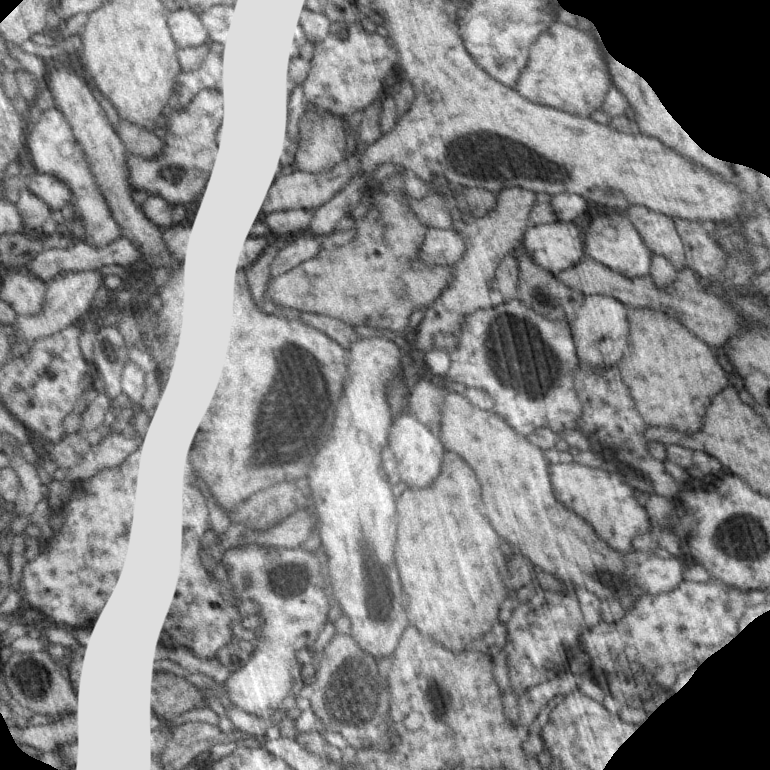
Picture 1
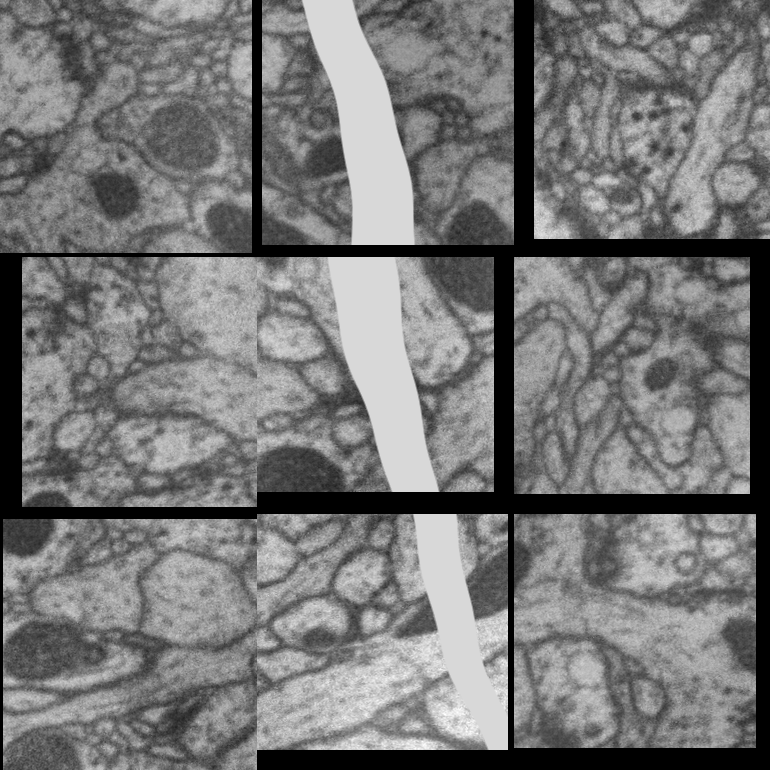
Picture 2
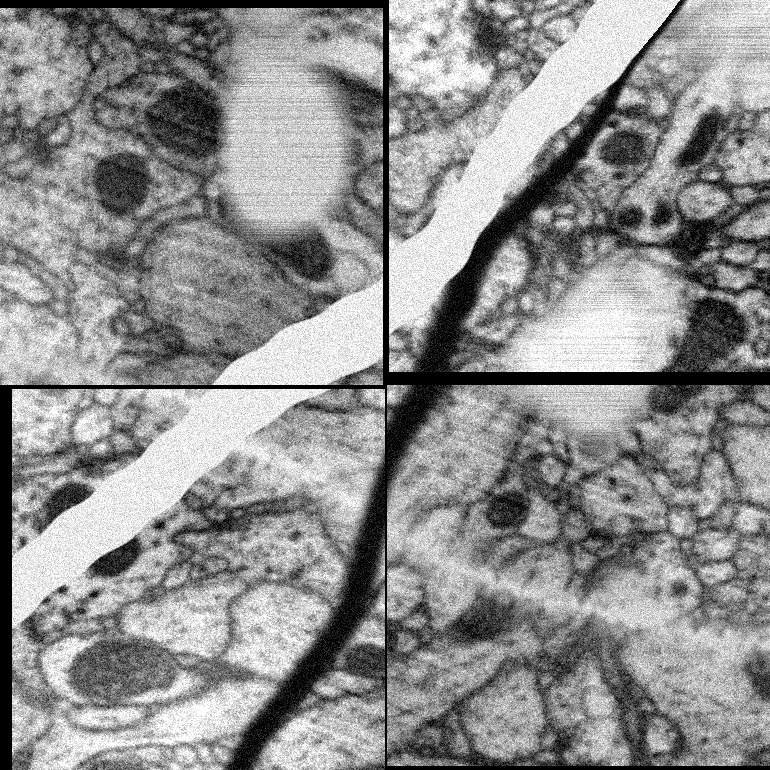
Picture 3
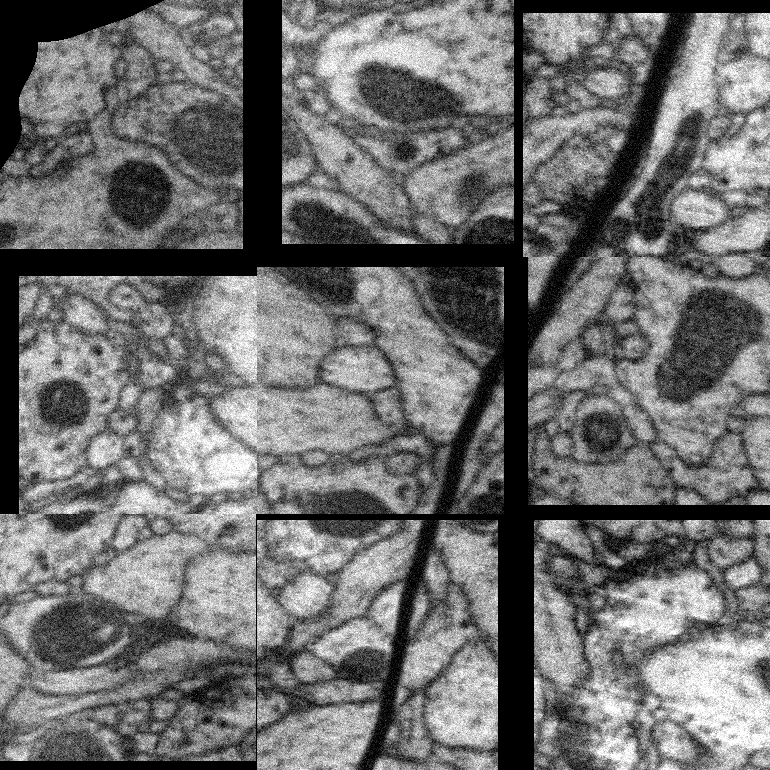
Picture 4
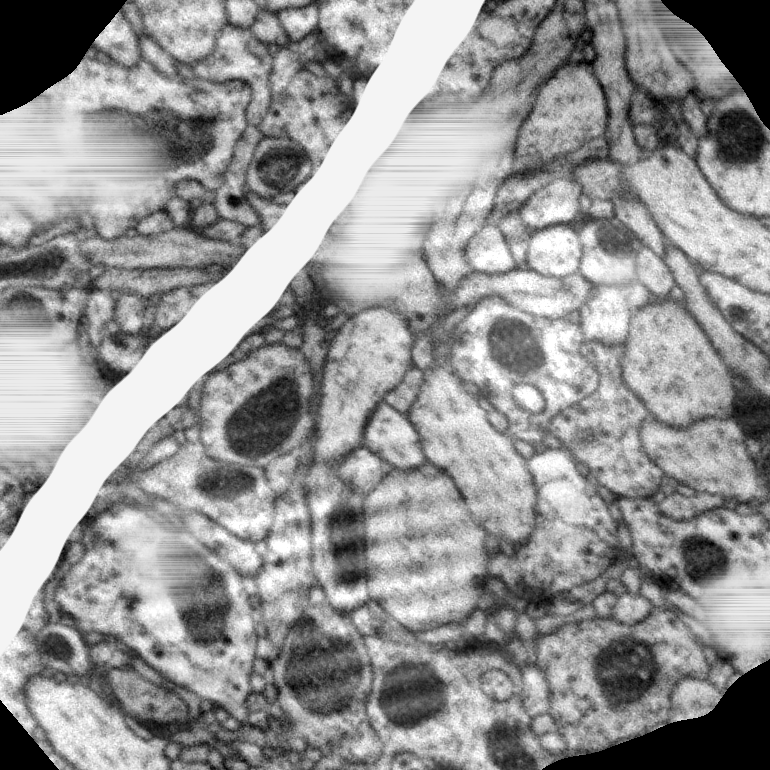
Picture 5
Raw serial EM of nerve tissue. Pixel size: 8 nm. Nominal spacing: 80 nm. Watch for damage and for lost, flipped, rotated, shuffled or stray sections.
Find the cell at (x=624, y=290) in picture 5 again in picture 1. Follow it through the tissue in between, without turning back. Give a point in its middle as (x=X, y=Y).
(x=601, y=325)

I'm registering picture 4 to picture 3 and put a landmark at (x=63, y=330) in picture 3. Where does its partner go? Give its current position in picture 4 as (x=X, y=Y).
(x=109, y=356)

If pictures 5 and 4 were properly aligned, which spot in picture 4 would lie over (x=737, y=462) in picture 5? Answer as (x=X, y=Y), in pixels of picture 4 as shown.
(x=129, y=595)

